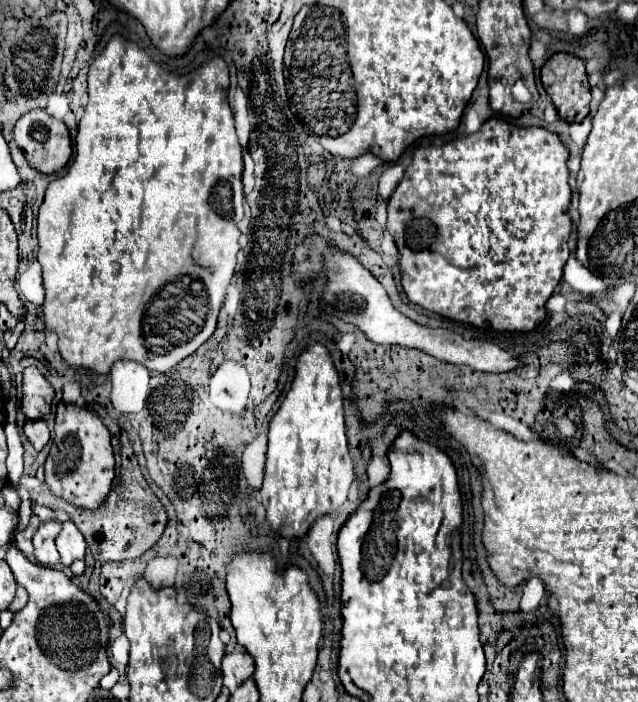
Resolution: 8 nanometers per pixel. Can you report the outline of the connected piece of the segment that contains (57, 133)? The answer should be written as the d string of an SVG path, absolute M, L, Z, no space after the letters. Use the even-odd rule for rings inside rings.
M44 110L26 112L14 126L14 140L24 150L30 166L44 174L54 174L62 170L72 156L72 140L70 140L70 132L66 124L62 120L52 118Z

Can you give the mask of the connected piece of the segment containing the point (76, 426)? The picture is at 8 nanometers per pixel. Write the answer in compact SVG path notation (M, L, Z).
M58 402L56 406L56 436L52 452L46 462L46 484L50 490L76 502L80 508L98 508L112 488L114 478L114 454L110 446L110 432L94 410L80 408L76 404Z

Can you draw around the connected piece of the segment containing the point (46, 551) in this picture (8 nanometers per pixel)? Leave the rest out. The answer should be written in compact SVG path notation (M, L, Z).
M46 522L40 524L38 532L34 534L34 558L42 566L56 566L60 562L58 550L54 546L54 538L60 532L60 524Z

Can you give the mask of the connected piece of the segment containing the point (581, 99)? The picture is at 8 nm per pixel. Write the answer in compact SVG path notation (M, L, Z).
M556 52L542 66L542 86L552 98L560 118L582 122L588 116L590 86L584 62L566 52Z

